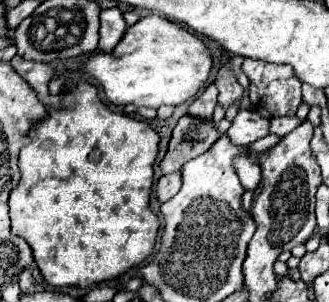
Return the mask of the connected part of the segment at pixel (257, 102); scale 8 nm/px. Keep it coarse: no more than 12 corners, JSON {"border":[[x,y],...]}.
{"border":[[244,59],[262,117],[294,115],[302,81],[290,65]]}

